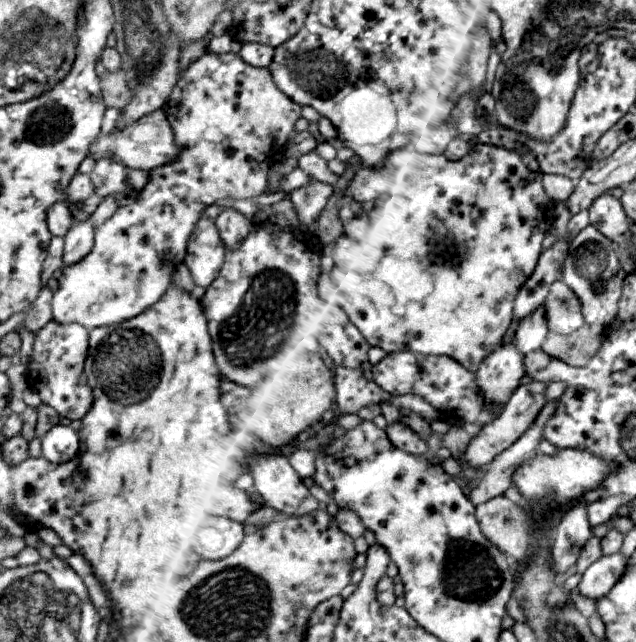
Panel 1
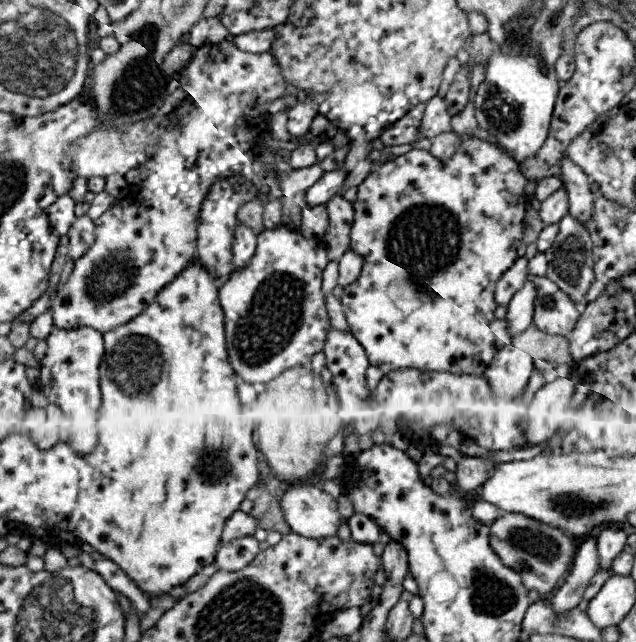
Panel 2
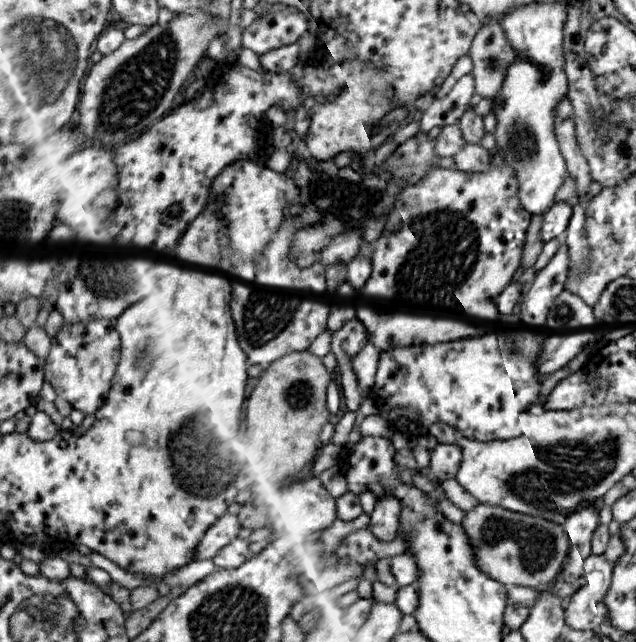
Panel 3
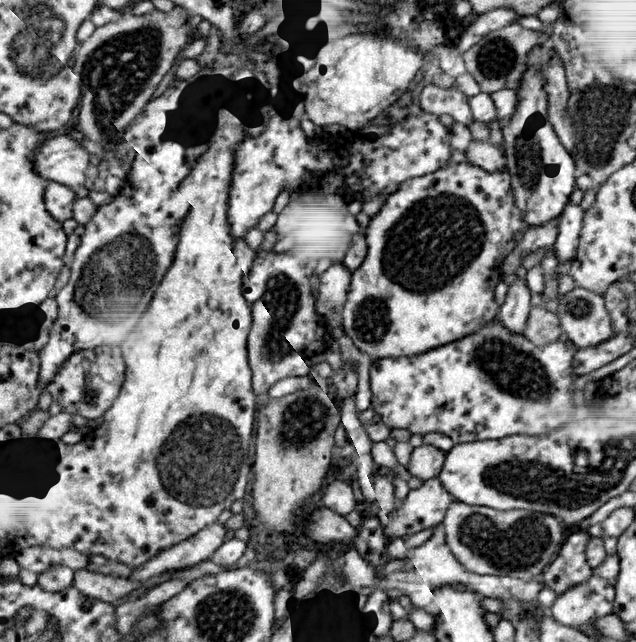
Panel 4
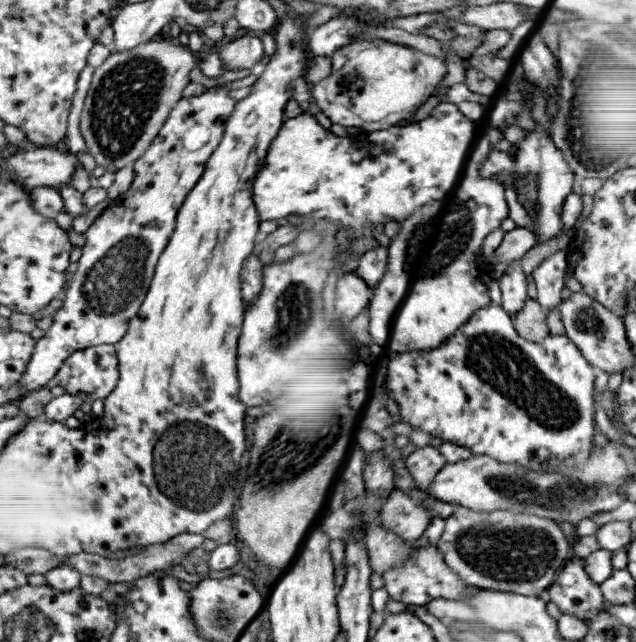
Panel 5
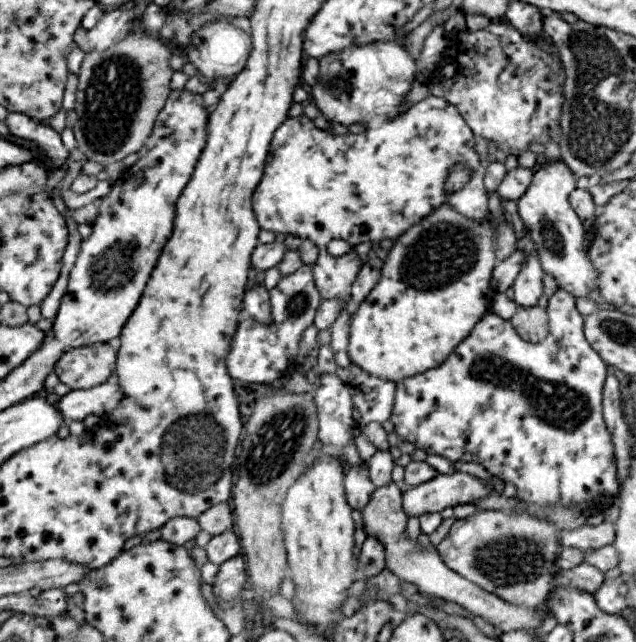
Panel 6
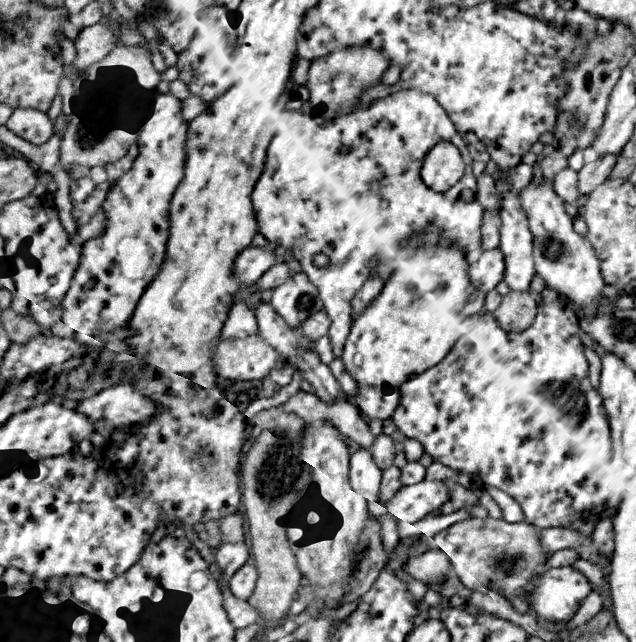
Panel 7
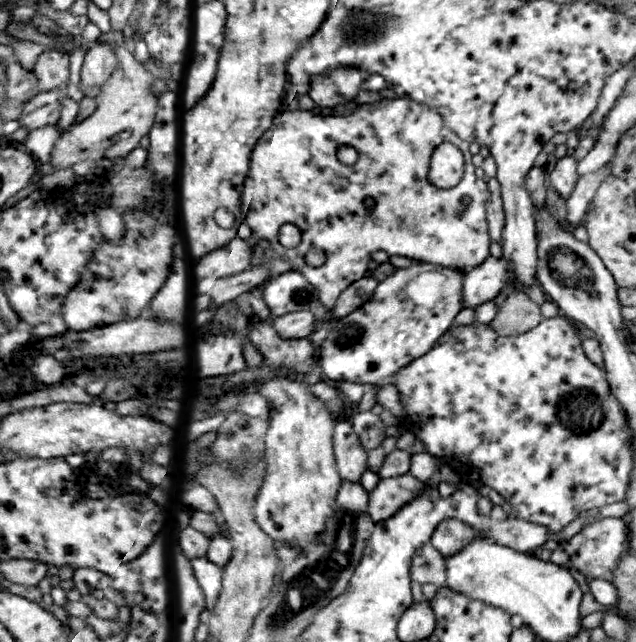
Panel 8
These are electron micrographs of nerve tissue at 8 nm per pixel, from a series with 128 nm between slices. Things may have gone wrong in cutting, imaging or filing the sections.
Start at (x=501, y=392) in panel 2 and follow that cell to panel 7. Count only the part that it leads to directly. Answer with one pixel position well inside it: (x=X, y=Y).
(x=499, y=74)

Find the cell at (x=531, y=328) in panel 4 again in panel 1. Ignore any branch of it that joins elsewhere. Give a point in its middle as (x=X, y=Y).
(x=578, y=350)

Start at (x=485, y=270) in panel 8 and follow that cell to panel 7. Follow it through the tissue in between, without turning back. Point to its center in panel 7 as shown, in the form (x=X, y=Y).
(x=489, y=272)

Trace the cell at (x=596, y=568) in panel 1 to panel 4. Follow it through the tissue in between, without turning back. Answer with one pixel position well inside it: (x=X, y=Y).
(x=586, y=603)

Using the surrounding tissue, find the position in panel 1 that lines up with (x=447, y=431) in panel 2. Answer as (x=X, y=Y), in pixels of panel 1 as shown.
(x=433, y=417)

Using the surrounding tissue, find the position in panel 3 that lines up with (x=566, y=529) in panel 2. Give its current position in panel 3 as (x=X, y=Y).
(x=551, y=518)

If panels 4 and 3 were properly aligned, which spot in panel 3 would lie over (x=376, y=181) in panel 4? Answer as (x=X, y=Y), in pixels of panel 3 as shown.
(x=382, y=217)

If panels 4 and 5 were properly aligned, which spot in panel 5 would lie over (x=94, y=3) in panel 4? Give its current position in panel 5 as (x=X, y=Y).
(x=110, y=24)

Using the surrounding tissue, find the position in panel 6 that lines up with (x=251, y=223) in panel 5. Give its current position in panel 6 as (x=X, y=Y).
(x=248, y=233)

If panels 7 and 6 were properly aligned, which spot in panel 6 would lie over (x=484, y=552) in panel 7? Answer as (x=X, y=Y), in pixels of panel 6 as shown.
(x=486, y=551)

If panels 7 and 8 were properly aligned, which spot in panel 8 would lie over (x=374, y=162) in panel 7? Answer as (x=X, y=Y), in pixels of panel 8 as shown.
(x=380, y=167)

